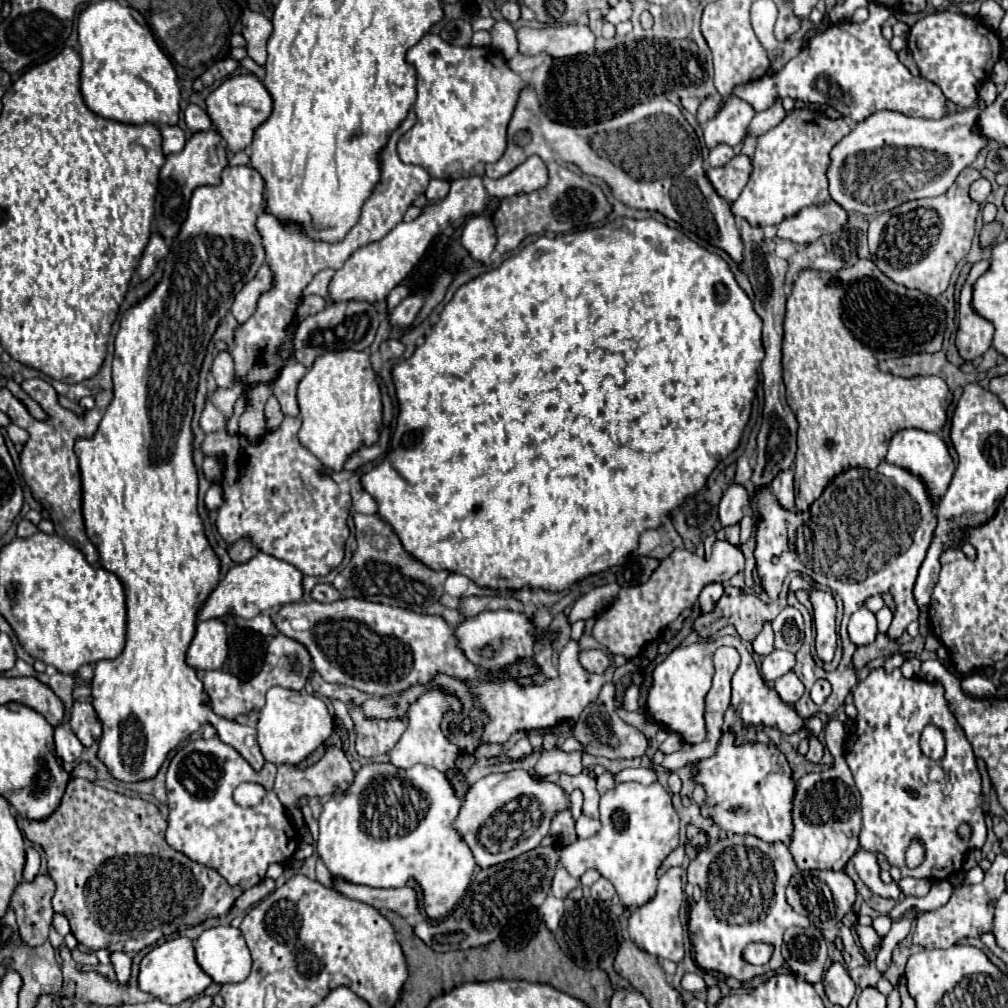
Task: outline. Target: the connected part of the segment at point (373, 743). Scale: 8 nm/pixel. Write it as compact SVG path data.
M349 701L349 715L355 723L357 753L365 759L371 759L381 753L389 753L407 727L407 721L401 717L371 719L363 713L361 705L357 705L355 701Z

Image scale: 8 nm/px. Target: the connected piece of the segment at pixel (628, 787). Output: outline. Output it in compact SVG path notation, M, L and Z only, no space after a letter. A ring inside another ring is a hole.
M635 781L619 783L607 791L601 797L599 813L601 831L561 849L559 861L573 877L581 877L587 869L595 869L609 879L623 905L621 917L627 921L635 907L641 907L655 897L659 885L657 869L679 845L679 815L661 783L641 785Z

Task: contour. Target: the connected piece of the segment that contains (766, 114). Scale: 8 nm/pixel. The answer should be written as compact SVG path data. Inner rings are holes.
M777 101L771 109L767 109L767 111L763 111L763 113L757 113L757 115L753 117L747 135L751 135L751 137L763 135L763 131L775 127L775 123L781 123L781 121L783 121L783 115L787 115L787 113L783 111L781 101Z

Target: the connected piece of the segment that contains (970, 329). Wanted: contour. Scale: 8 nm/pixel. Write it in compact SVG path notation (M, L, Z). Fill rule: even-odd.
M985 259L973 263L967 283L963 285L961 297L959 297L959 309L957 309L959 329L957 329L955 345L965 363L973 361L977 357L983 357L987 353L987 349L991 345L991 337L993 337L993 325L989 321L985 321L983 317L979 317L971 307L973 283L981 273L985 273L987 267L989 267L989 261L985 261Z

